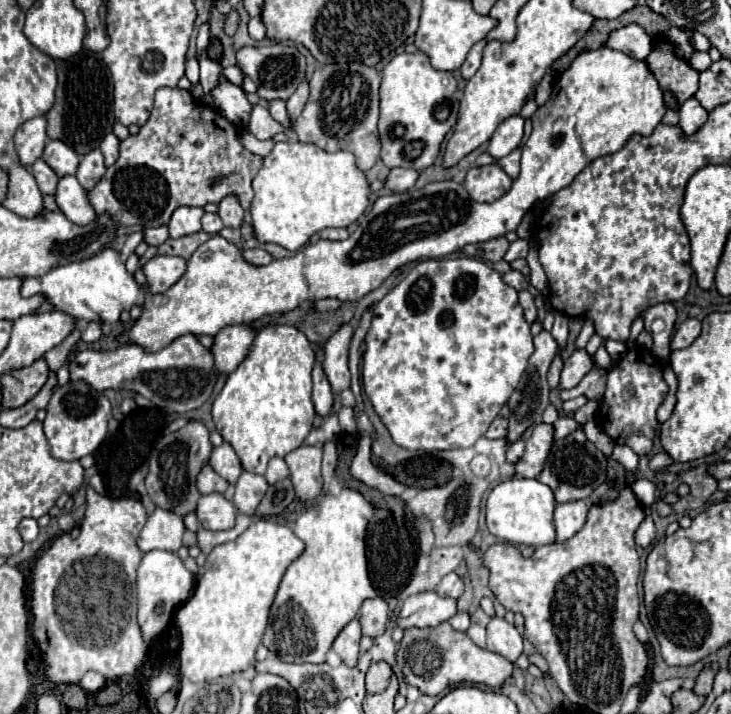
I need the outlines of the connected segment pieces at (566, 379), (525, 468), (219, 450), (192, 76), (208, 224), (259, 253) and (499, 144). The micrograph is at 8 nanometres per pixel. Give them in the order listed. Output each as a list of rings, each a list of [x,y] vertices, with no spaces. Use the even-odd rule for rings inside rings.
[[[575,350],[569,360],[565,362],[565,368],[561,372],[561,388],[563,390],[569,390],[569,388],[575,388],[581,378],[593,368],[593,358],[587,354],[587,350]]]
[[[537,424],[533,434],[525,442],[525,454],[515,464],[515,472],[521,478],[537,478],[545,466],[545,460],[551,452],[553,444],[553,426],[551,424]]]
[[[223,442],[223,444],[217,446],[217,448],[213,448],[211,468],[213,468],[219,476],[223,476],[229,484],[235,484],[237,478],[239,478],[239,474],[243,472],[241,462],[239,462],[235,450],[233,450],[227,442]]]
[[[187,58],[187,62],[185,62],[185,76],[189,78],[191,84],[199,82],[199,62],[197,62],[197,58]]]
[[[205,214],[205,216],[201,218],[201,224],[203,224],[203,230],[205,230],[207,234],[211,234],[211,236],[219,234],[219,230],[223,228],[223,222],[221,222],[219,214]]]
[[[253,248],[253,250],[243,250],[243,258],[249,262],[249,264],[255,264],[255,266],[263,266],[263,264],[271,264],[273,262],[273,256],[261,248]]]
[[[511,116],[505,122],[501,122],[497,126],[495,134],[489,140],[487,152],[495,160],[499,160],[499,158],[507,156],[509,152],[513,152],[523,140],[523,124],[525,124],[525,120],[521,116]]]

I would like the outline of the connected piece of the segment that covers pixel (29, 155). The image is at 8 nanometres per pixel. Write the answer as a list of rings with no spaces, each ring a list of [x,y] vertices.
[[[37,116],[27,120],[15,134],[15,152],[19,156],[21,166],[31,166],[35,160],[41,158],[47,134],[45,134],[47,120],[45,116]]]

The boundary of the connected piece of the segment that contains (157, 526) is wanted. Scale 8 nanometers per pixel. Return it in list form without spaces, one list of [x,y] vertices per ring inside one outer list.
[[[157,508],[147,518],[147,524],[137,538],[137,546],[141,552],[151,552],[151,550],[177,552],[181,548],[183,532],[185,532],[185,526],[179,516],[175,516],[169,510]]]

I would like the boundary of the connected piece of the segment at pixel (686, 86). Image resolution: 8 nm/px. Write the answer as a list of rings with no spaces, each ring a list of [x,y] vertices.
[[[663,38],[655,40],[655,48],[645,60],[651,72],[655,74],[661,90],[671,90],[679,104],[689,100],[697,88],[699,88],[699,74],[687,64],[687,60],[681,60],[673,54],[673,48],[663,42]]]

